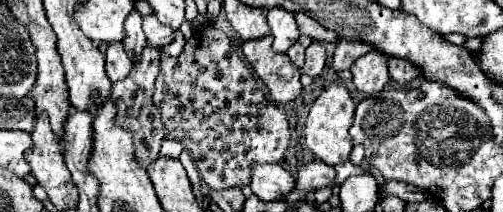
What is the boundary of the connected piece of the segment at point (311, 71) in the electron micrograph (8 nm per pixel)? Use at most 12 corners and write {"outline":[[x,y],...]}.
{"outline":[[320,42],[306,48],[304,74],[316,78],[326,66]]}

